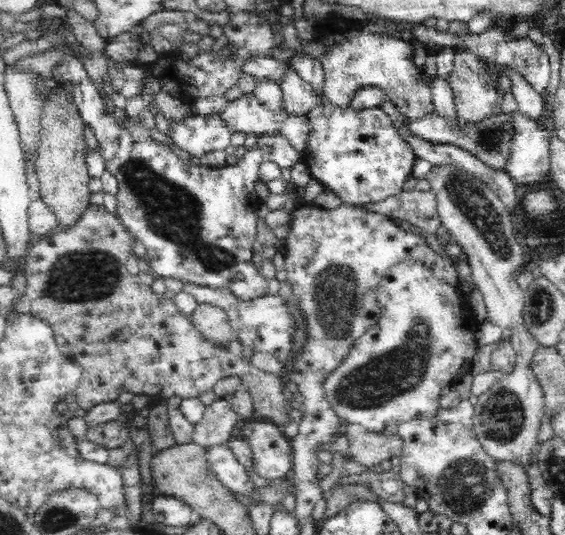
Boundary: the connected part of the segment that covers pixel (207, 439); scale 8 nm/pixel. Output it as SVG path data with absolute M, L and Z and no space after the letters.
M217 399L206 406L202 419L194 425L191 444L209 449L223 444L235 435L240 424L240 416L229 402Z

